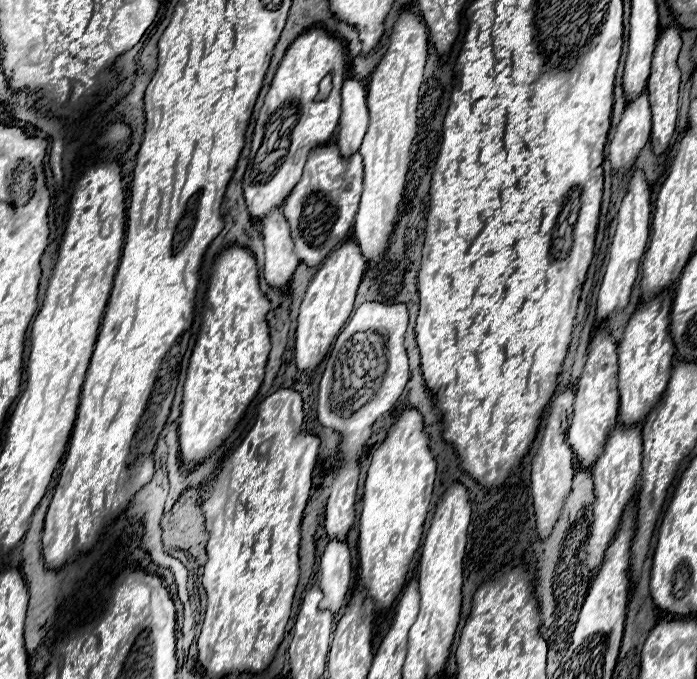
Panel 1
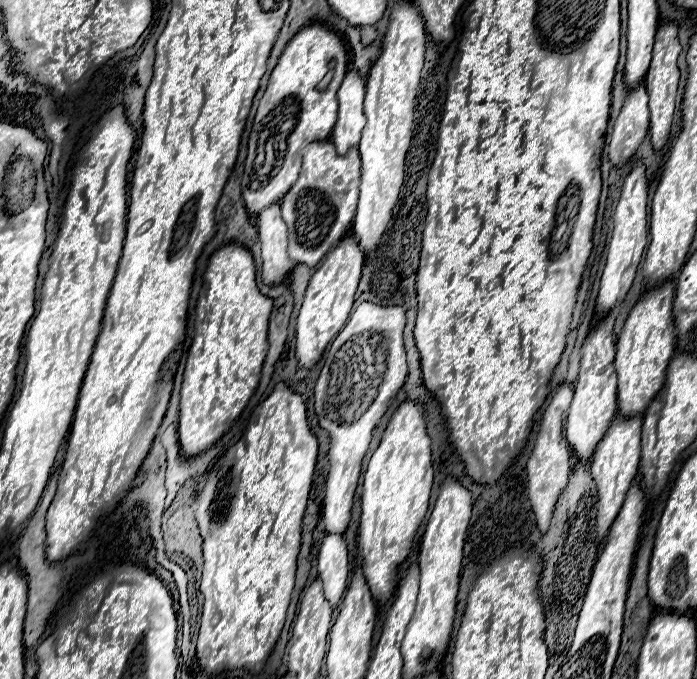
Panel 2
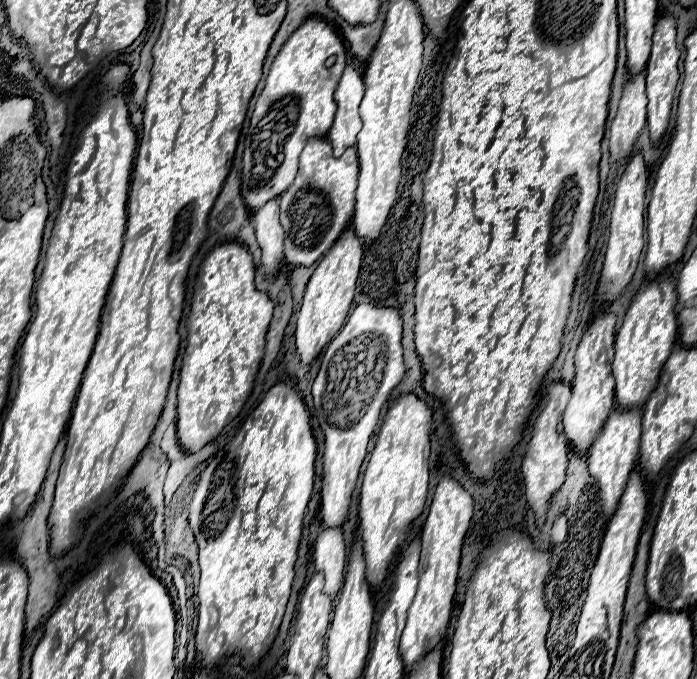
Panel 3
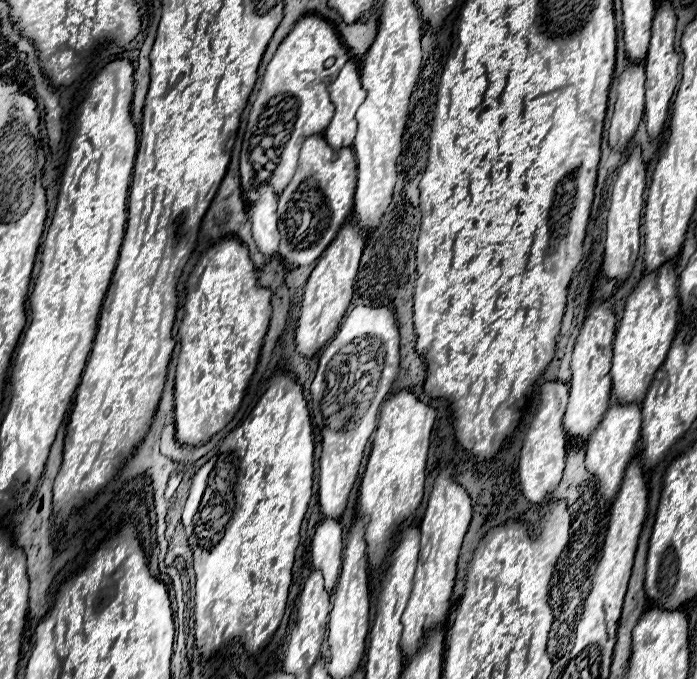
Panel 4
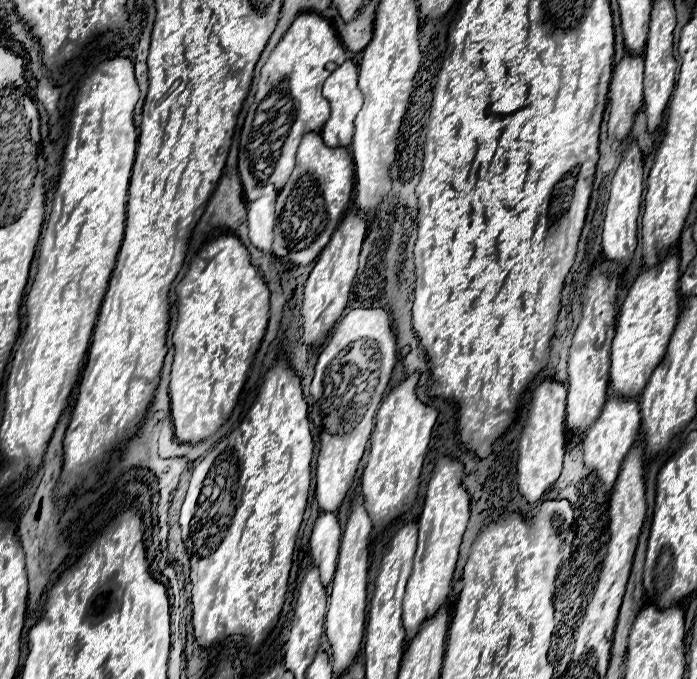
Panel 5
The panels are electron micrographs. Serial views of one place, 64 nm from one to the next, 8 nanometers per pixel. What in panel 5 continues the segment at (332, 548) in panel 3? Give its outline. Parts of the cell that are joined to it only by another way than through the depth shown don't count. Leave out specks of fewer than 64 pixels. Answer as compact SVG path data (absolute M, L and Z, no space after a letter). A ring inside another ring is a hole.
M320 512L312 528L310 552L312 552L314 564L320 568L324 586L332 582L332 572L336 570L340 536L342 536L342 530L336 518L336 512Z

